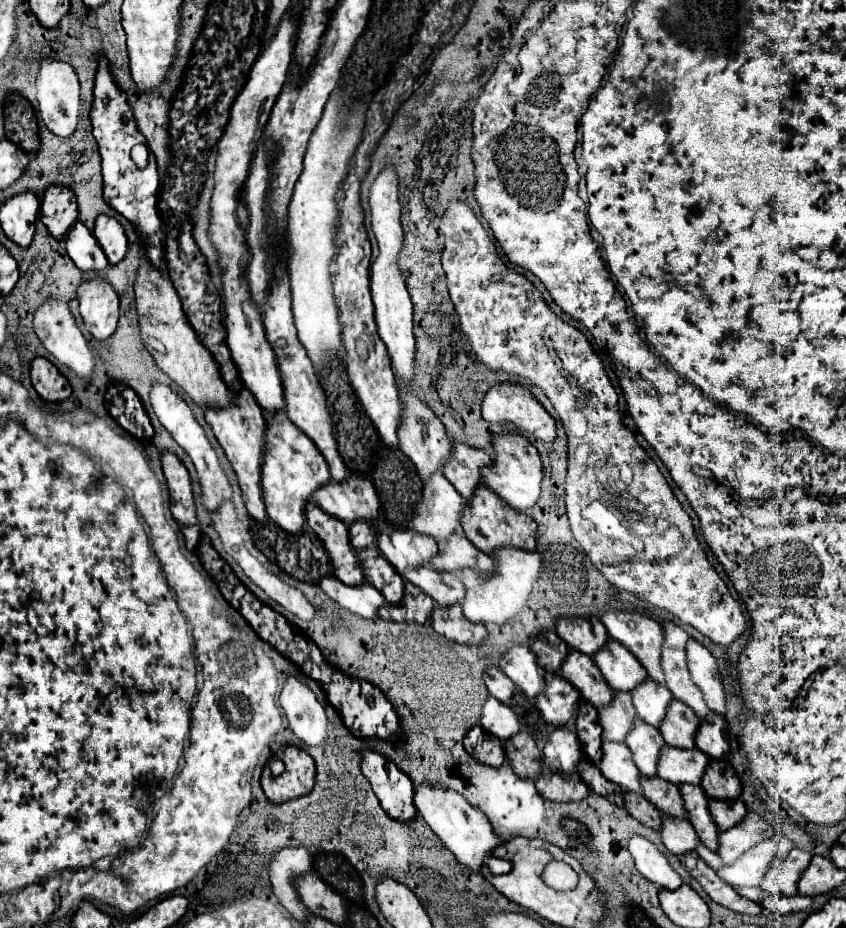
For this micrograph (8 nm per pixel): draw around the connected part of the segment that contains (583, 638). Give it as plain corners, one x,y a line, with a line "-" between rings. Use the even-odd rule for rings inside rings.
597,617
591,619
559,619
557,621
557,635
575,651
585,653
589,657
595,655
595,651
603,649
607,645
609,635
603,623

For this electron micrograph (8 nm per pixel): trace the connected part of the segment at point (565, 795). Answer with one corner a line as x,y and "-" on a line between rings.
541,775
537,781
539,793
547,801
559,801
559,803
569,803
569,801
583,801
589,797
587,785
575,775
575,777
563,777
563,775

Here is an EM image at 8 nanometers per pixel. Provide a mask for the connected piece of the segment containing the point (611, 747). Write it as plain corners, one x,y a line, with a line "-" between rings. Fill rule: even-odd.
603,741
603,761
597,767
609,781
619,785
623,793
641,793
641,773
625,743

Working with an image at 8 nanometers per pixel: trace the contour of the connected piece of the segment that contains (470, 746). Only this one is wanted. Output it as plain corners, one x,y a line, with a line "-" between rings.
473,727
465,737
465,751
483,765
499,767
505,763
503,745
497,737
491,737
483,727

